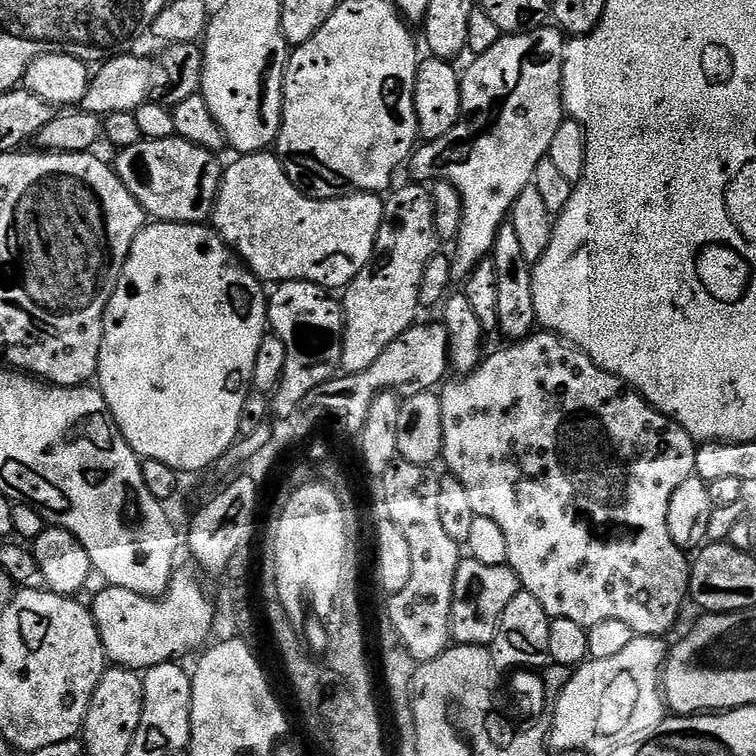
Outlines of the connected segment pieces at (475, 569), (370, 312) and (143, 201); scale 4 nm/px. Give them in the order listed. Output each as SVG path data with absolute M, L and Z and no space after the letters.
M471 558L461 559L454 578L454 598L450 606L452 644L469 644L479 648L491 646L496 637L502 614L521 592L518 574L507 564L485 566Z
M407 182L399 188L393 187L387 193L384 200L384 217L382 218L382 226L380 233L376 239L376 251L372 257L372 261L367 264L364 269L352 280L352 283L342 292L342 303L344 306L344 341L342 342L342 362L340 363L341 369L345 373L361 372L366 370L366 366L370 366L378 359L378 354L382 354L382 350L386 350L386 346L390 346L390 342L394 342L394 338L398 338L398 334L402 334L413 324L417 323L418 316L416 311L421 311L422 305L420 303L420 287L422 286L422 274L426 270L426 266L432 261L432 257L437 255L438 241L436 238L436 231L434 230L434 202L432 201L431 191L423 183L420 182Z
M171 136L170 138L158 138L157 140L140 139L134 146L126 146L119 149L115 153L116 160L114 159L114 167L116 176L124 183L126 190L130 190L130 194L134 194L134 198L141 206L144 207L145 213L153 221L163 222L165 224L204 224L211 221L212 211L216 205L216 196L220 193L220 177L222 175L222 163L220 164L220 156L217 153L206 150L202 146L194 146L194 142L186 142L181 136Z

